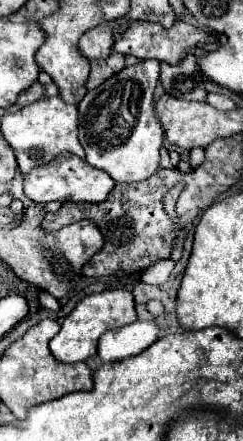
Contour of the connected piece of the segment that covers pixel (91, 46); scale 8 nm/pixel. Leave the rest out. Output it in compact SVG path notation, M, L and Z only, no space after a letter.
M107 22L101 24L97 28L87 30L81 40L79 40L79 50L87 60L99 60L99 58L107 58L113 50L115 44L115 24Z

